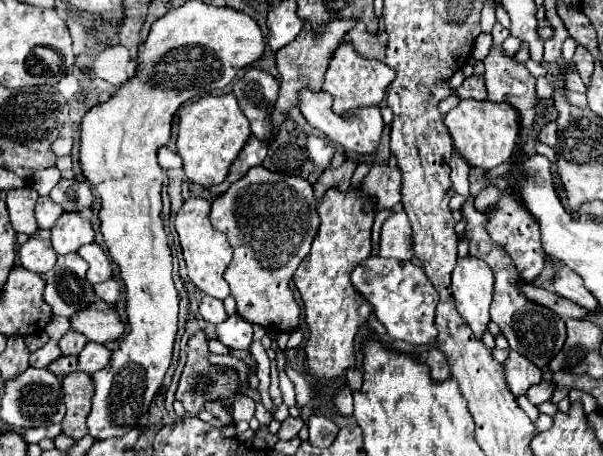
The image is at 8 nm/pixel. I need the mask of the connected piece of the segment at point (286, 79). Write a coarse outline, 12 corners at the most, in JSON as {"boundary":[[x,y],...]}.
{"boundary":[[339,19],[305,25],[277,51],[283,77],[273,111],[279,127],[299,89],[321,89],[329,59],[357,25]]}

